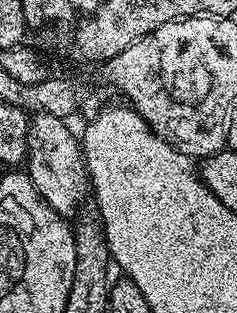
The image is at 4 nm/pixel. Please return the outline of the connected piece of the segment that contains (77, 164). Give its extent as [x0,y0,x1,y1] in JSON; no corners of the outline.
[26,111,89,217]

